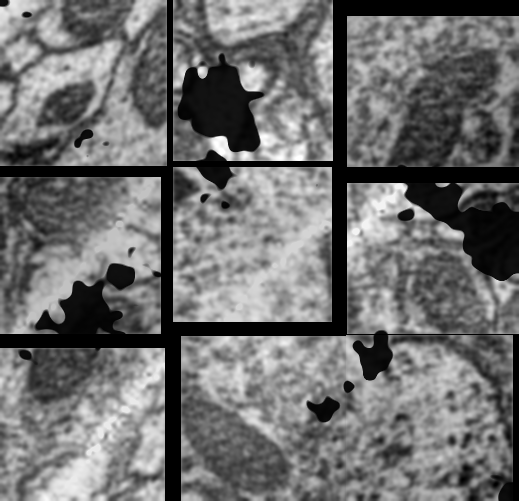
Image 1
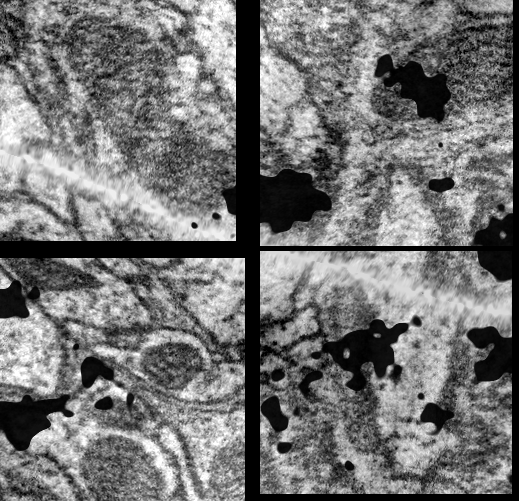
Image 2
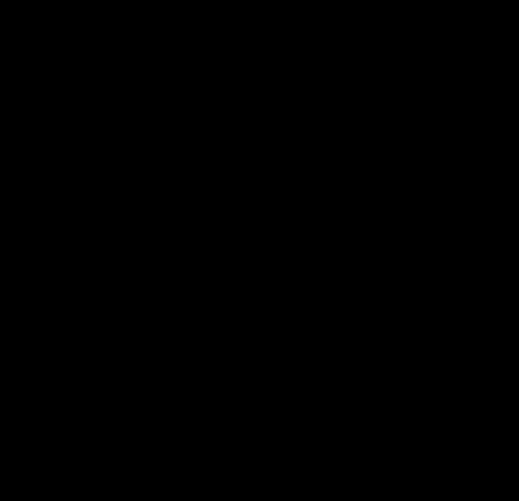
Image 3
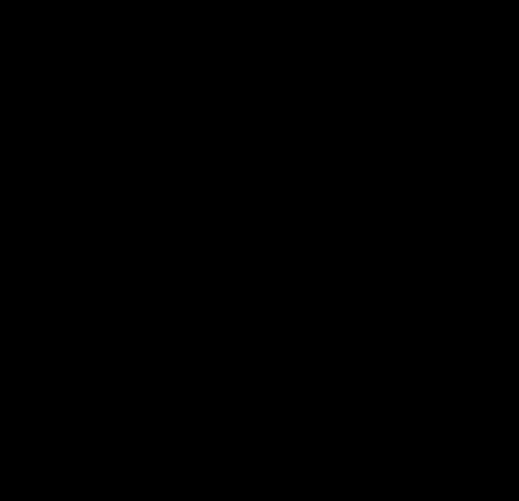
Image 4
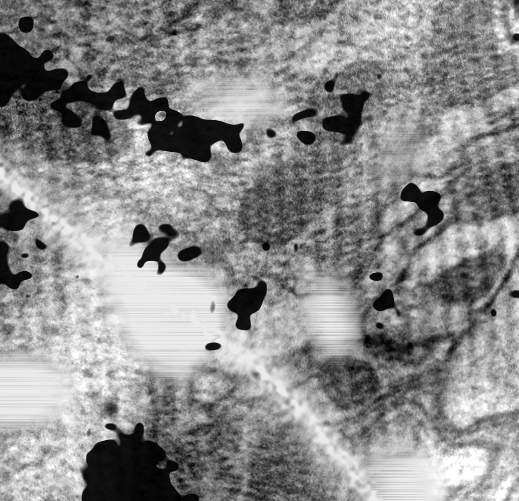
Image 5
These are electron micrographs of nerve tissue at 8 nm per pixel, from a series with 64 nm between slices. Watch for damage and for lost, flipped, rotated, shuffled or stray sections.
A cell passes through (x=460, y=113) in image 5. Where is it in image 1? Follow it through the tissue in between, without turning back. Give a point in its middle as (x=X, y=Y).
(x=60, y=270)

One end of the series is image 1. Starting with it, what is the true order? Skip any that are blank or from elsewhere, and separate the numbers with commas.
1, 5, 2

